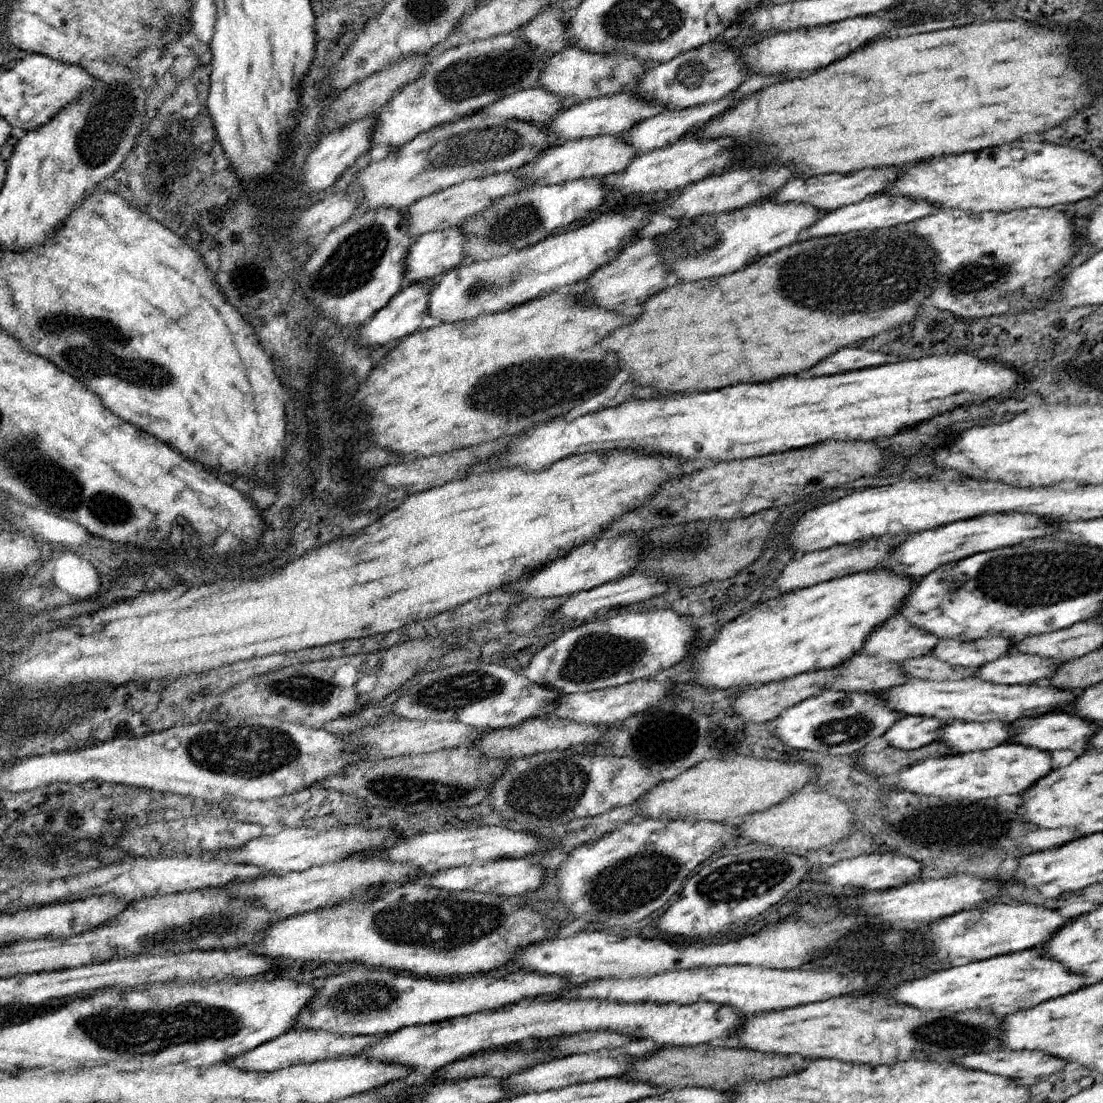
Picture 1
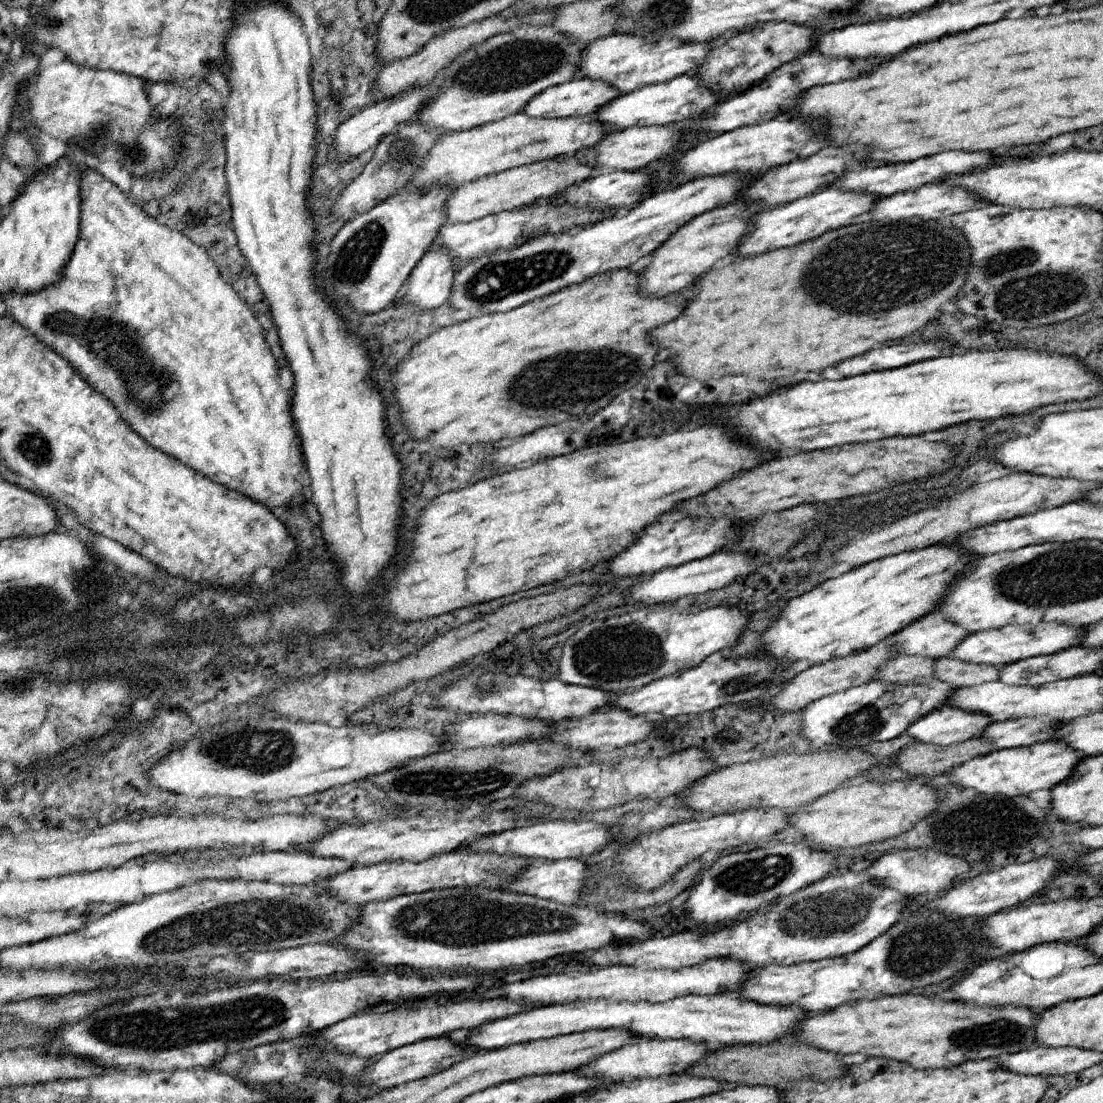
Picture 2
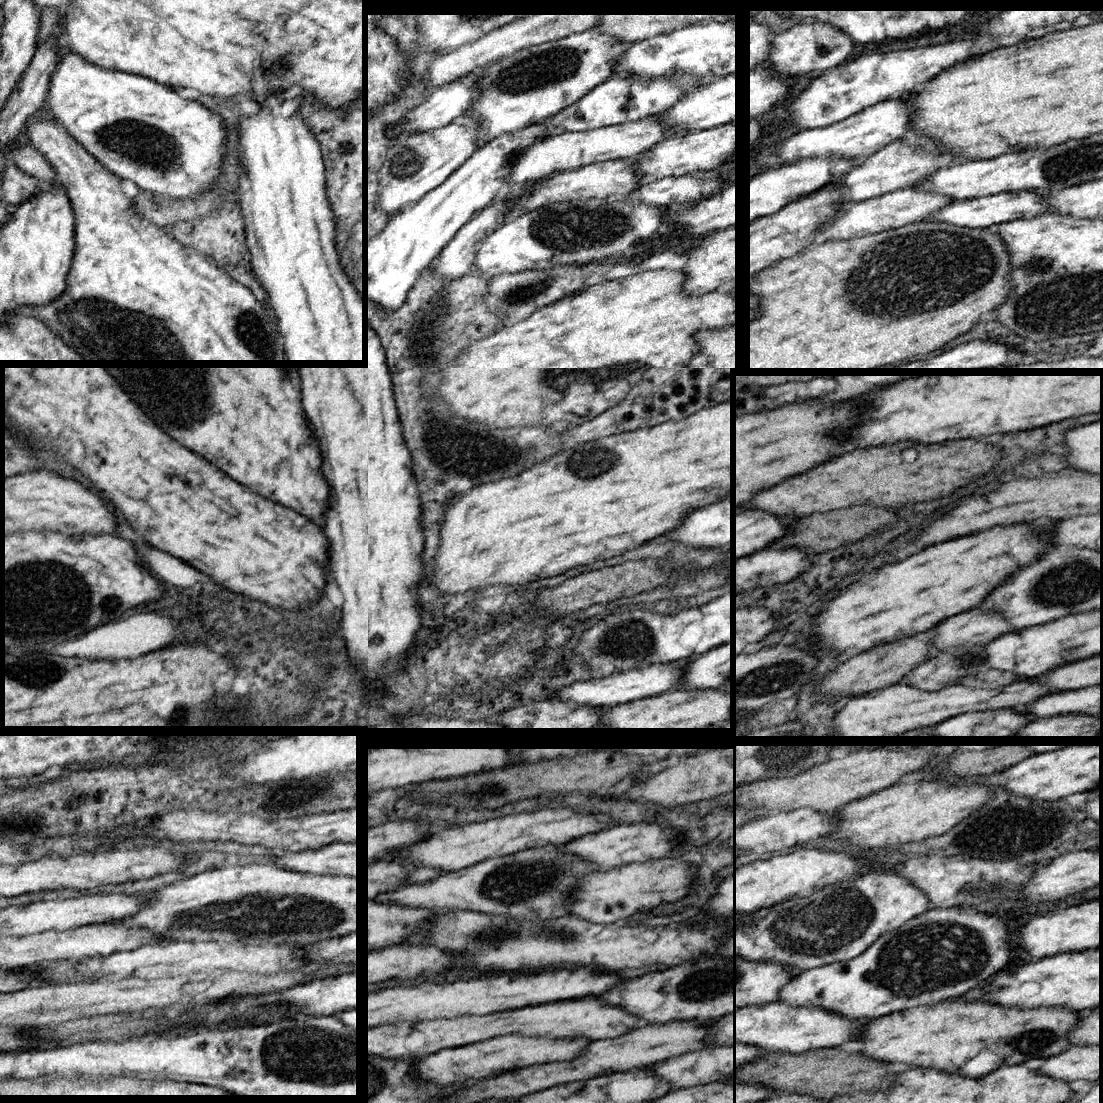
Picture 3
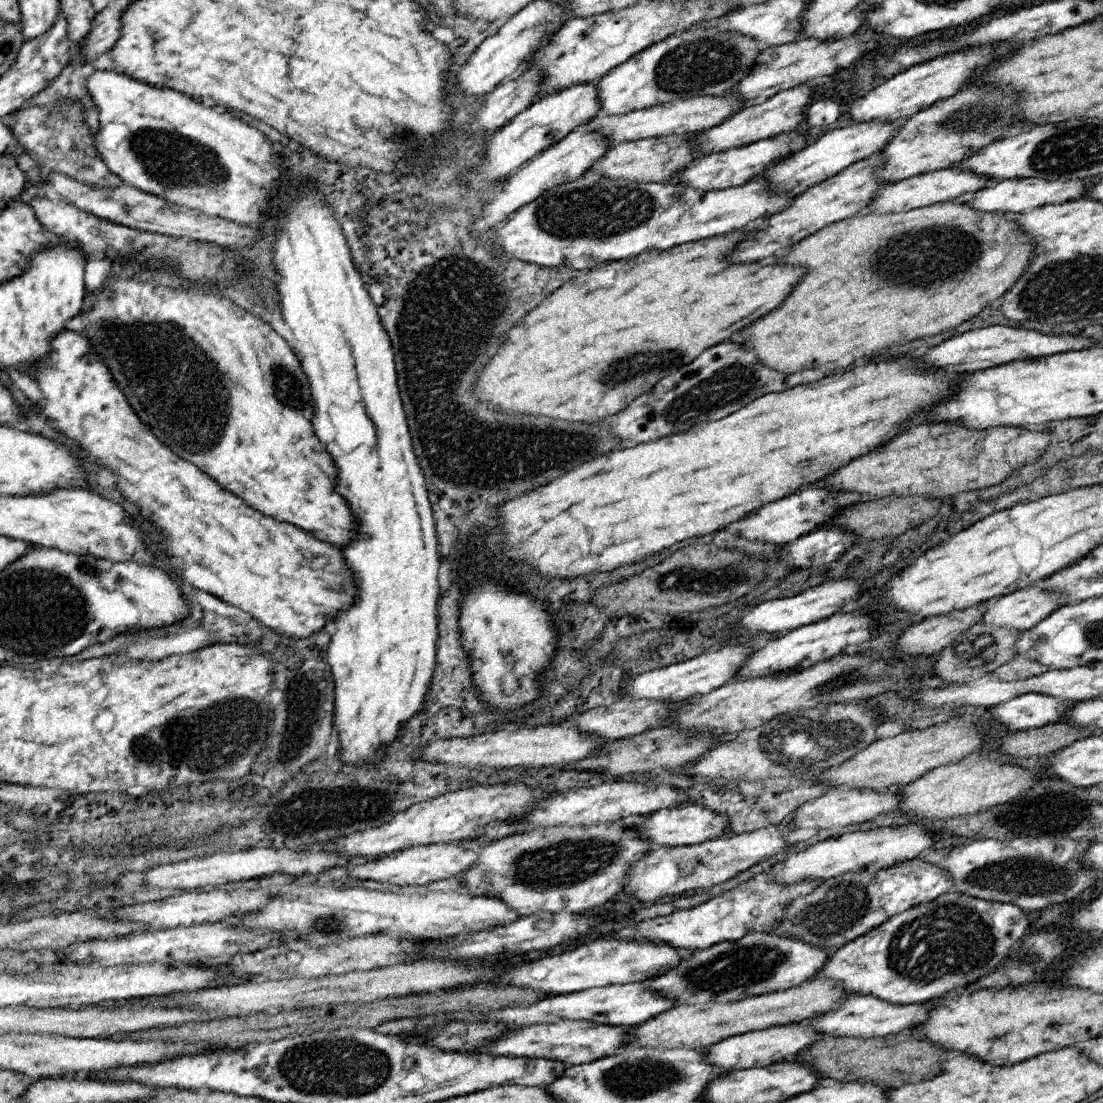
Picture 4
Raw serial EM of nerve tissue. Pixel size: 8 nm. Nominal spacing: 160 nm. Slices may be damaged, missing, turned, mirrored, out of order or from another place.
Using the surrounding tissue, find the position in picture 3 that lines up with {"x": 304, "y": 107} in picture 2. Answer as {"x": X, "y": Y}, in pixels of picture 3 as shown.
{"x": 298, "y": 99}

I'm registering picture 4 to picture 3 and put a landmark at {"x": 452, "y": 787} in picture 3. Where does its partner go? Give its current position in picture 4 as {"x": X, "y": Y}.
{"x": 455, "y": 774}

